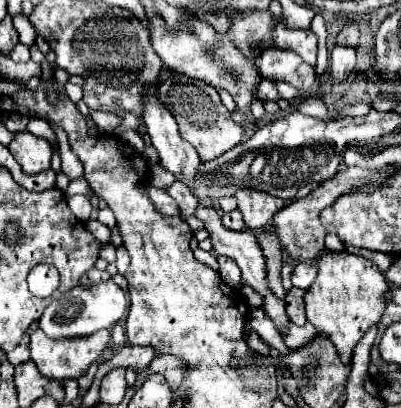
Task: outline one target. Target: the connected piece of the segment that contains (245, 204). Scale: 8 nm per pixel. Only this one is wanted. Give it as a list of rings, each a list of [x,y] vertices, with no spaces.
[[[238,188],[236,200],[238,200],[238,210],[244,214],[244,224],[250,230],[264,228],[272,220],[272,216],[290,202],[252,188]]]

